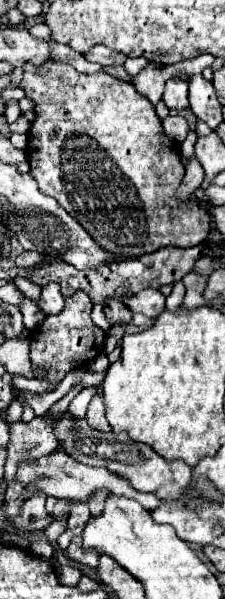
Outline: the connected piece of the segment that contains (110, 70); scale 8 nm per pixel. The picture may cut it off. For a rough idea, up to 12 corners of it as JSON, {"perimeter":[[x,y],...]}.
{"perimeter":[[108,65],[102,71],[131,82],[132,75],[122,65]]}

